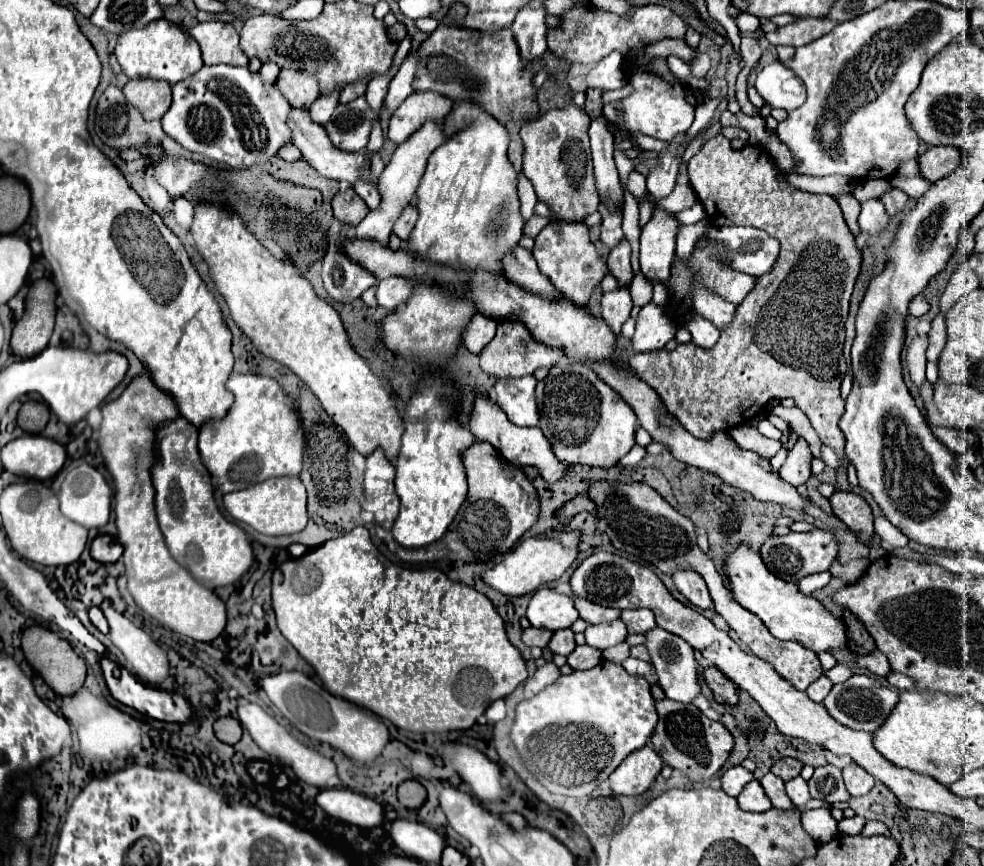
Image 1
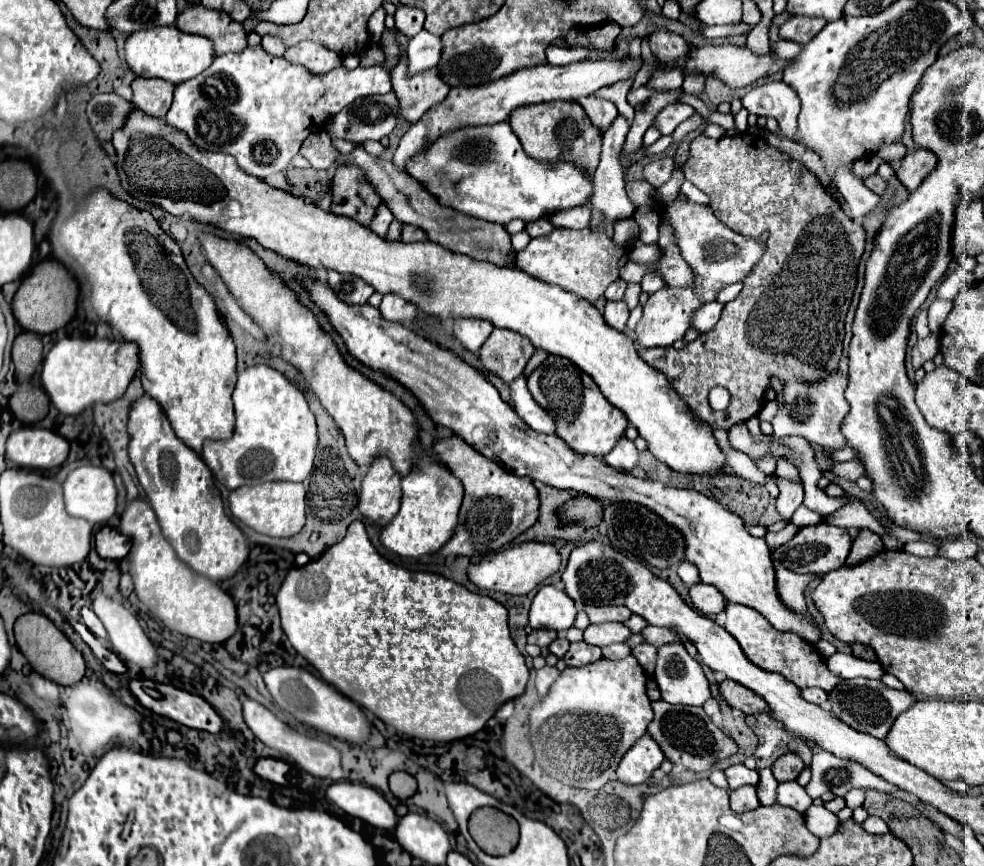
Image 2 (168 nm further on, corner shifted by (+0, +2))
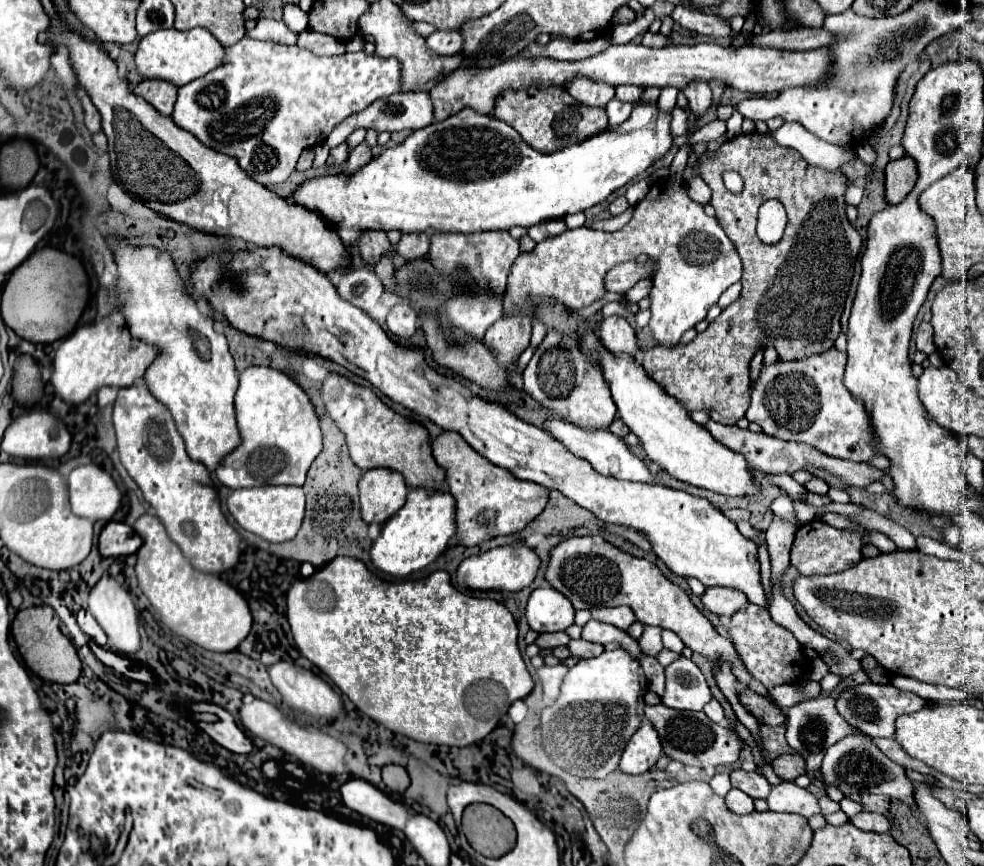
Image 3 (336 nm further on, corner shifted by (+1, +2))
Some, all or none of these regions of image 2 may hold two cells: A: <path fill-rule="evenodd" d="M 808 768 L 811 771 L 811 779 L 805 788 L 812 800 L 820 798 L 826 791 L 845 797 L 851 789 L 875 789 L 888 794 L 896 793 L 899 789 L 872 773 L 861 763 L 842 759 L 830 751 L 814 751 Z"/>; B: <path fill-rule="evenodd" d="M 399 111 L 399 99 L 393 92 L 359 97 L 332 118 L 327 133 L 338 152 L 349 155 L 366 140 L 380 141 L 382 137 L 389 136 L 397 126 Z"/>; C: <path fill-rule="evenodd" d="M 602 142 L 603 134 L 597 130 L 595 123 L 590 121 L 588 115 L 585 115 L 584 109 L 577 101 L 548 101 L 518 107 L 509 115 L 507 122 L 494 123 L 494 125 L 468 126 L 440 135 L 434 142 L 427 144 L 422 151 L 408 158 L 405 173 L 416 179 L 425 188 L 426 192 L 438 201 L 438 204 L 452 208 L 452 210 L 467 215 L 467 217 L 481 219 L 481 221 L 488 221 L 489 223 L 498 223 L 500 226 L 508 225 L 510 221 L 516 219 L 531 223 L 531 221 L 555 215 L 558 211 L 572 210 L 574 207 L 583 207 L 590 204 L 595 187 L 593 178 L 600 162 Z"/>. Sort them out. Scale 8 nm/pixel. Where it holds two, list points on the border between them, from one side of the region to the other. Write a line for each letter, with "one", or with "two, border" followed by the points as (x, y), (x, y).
A: one
B: two, border (331, 138), (339, 137), (359, 144)
C: two, border (507, 121), (521, 147), (531, 156), (552, 161), (578, 161), (593, 175)

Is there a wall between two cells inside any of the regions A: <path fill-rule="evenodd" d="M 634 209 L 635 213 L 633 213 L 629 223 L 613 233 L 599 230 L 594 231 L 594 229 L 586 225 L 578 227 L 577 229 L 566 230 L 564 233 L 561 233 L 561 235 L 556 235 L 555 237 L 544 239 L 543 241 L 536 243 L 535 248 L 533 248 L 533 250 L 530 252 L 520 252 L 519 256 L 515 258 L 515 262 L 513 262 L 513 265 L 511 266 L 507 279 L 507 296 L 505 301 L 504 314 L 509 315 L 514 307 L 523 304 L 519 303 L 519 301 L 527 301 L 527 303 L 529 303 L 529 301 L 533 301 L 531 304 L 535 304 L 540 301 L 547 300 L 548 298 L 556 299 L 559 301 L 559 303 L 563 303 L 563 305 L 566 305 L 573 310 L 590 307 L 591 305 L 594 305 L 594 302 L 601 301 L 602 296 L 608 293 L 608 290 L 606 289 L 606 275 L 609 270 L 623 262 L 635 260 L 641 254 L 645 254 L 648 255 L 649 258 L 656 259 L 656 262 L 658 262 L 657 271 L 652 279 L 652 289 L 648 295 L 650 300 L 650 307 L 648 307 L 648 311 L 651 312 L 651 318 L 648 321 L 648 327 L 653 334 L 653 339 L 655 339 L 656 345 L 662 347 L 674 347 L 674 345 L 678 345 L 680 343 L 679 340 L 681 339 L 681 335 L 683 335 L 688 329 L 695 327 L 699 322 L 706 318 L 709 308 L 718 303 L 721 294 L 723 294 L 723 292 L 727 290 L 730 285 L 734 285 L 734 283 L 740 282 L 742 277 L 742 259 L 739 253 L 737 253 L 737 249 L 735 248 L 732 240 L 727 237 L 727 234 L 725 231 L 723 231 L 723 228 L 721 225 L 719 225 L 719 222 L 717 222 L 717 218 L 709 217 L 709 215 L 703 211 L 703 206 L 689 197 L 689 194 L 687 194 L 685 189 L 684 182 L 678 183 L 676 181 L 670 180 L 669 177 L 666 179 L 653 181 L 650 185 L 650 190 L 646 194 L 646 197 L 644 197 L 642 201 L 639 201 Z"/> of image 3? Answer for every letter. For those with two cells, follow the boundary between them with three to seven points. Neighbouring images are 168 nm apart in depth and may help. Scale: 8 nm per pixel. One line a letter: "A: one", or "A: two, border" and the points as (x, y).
A: one

